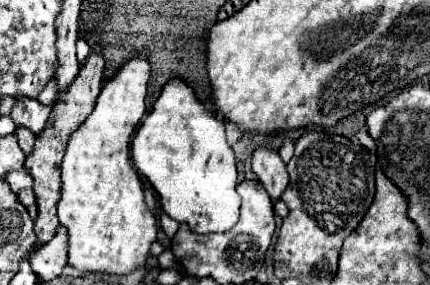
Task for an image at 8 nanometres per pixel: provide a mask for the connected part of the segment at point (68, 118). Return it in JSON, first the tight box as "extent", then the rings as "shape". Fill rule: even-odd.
{"extent":[25,49,105,245],"shape":[[[93,49],[87,55],[85,63],[81,65],[77,77],[67,87],[67,91],[63,91],[61,97],[53,103],[51,117],[47,119],[45,129],[35,137],[35,147],[25,161],[25,169],[31,173],[31,177],[35,181],[33,191],[35,191],[37,207],[39,207],[39,215],[35,219],[35,233],[37,233],[39,245],[45,245],[47,241],[51,241],[55,235],[55,229],[59,227],[59,217],[57,217],[57,203],[61,199],[61,169],[59,169],[59,165],[61,165],[61,159],[65,153],[69,133],[73,133],[73,129],[77,129],[77,125],[89,115],[89,109],[93,109],[93,101],[97,99],[97,93],[101,91],[103,69],[105,69],[103,51]]]}

